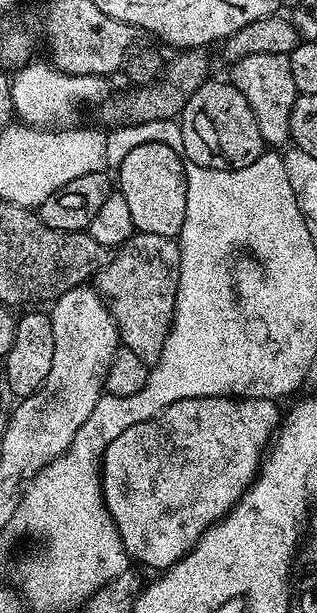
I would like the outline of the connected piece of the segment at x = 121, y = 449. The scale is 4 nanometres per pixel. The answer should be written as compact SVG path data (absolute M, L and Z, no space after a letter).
M194 397L193 399L181 399L165 411L161 411L153 419L133 423L133 427L125 427L109 447L105 447L101 460L101 480L103 482L103 501L107 505L107 511L121 537L121 543L127 548L128 558L140 561L148 565L154 571L162 571L169 568L185 556L201 539L201 535L211 525L215 524L229 512L241 499L241 495L259 471L259 466L265 456L265 450L273 434L278 430L281 420L281 409L278 409L276 402L270 397Z

